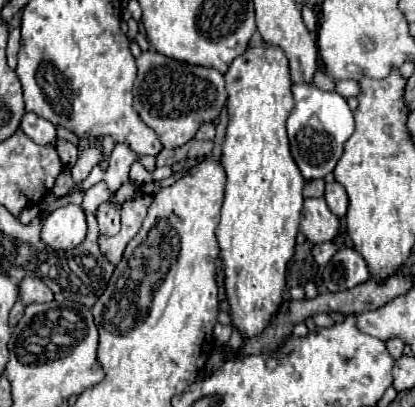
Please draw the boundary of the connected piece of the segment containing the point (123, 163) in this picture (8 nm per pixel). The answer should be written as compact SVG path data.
M116 145L114 151L112 151L112 157L110 157L110 167L107 171L102 171L98 165L96 165L90 175L80 185L76 185L73 191L84 191L89 189L96 183L104 181L112 193L110 197L110 203L118 207L118 201L116 201L116 191L122 187L122 183L130 181L129 171L130 165L134 163L134 153L128 149L128 145Z

